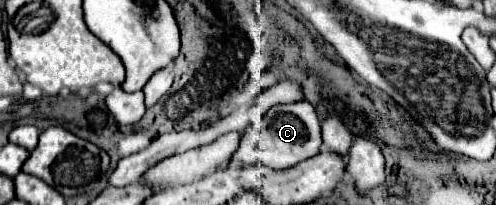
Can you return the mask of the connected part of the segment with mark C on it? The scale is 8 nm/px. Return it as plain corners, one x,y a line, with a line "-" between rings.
308,101
300,103
288,103
288,105
276,105
266,115
266,125
262,131
244,131
244,139
240,141
238,151
234,153
232,161
240,161
244,167
266,163
274,169
292,167
304,159
310,159
312,155
318,155
322,145
320,135
320,119
316,115
316,109

